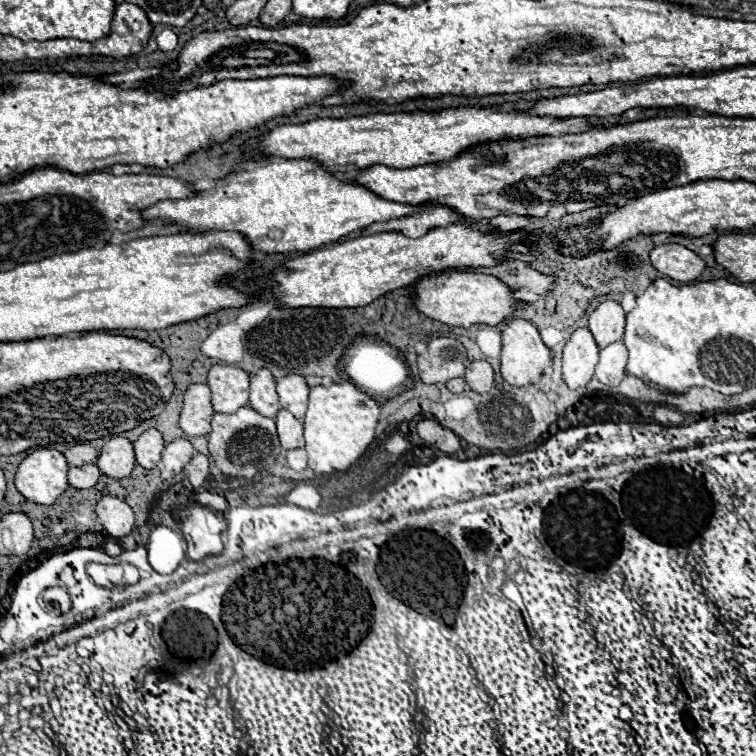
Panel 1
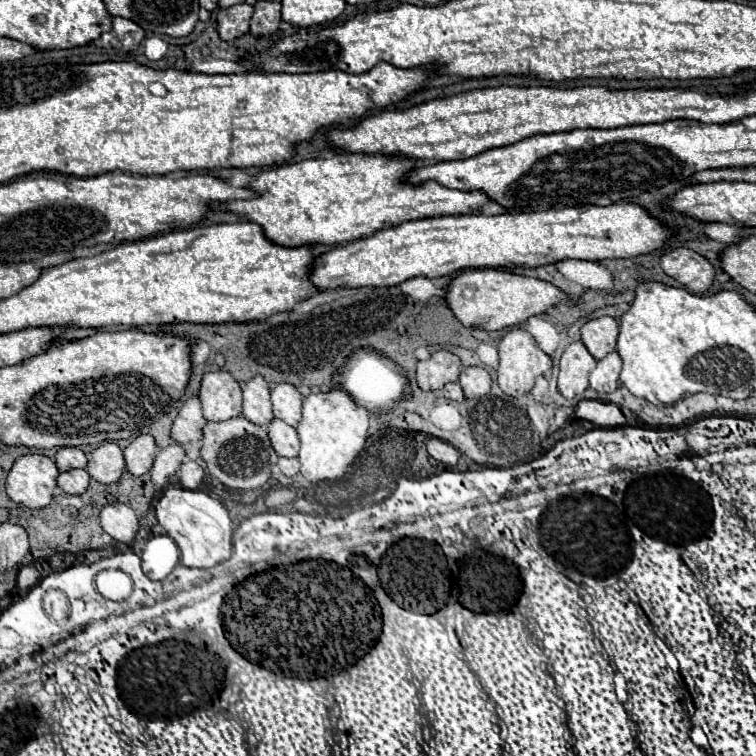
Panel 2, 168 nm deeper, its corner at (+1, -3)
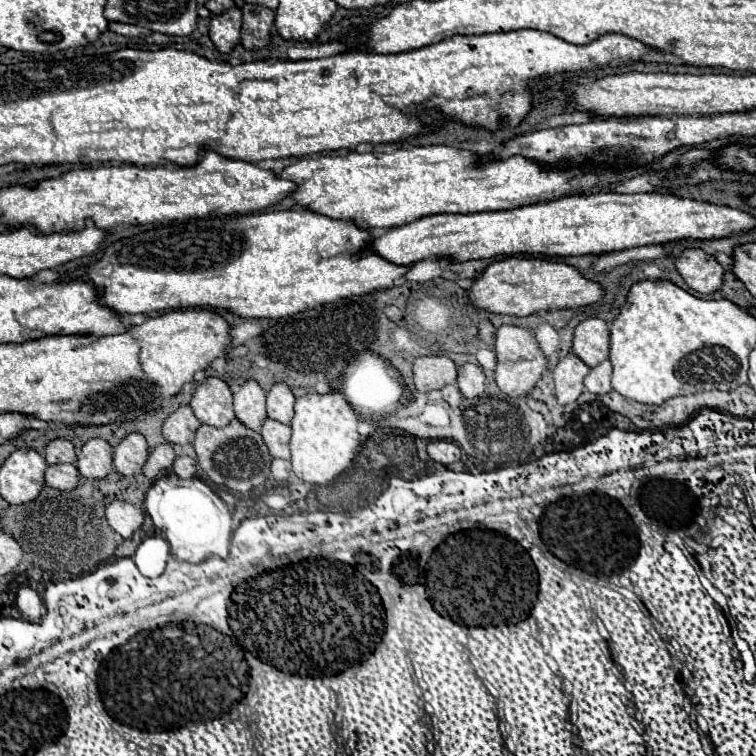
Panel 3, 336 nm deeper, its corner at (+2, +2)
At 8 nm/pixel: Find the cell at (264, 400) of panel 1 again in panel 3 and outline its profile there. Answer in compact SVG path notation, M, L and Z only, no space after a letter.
M248 380L234 394L234 412L244 426L256 432L260 430L262 422L266 420L266 396L264 390L254 380Z

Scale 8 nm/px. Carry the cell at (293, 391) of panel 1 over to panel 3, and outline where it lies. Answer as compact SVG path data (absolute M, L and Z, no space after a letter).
M274 384L268 392L266 400L266 412L268 418L278 420L282 424L290 424L292 414L294 414L294 394L286 384Z

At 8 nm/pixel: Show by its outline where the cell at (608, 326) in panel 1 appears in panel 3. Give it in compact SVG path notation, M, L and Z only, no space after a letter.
M586 318L574 330L572 352L590 368L598 366L608 358L610 350L610 330L600 318Z

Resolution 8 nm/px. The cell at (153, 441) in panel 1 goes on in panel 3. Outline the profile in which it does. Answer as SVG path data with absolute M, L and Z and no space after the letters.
M138 432L128 434L116 448L114 448L114 468L122 476L136 474L148 458L148 444L146 438Z

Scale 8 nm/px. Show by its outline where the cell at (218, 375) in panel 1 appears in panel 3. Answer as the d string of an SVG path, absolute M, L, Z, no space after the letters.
M208 378L200 384L190 400L190 408L202 424L222 428L234 418L232 392L220 378Z

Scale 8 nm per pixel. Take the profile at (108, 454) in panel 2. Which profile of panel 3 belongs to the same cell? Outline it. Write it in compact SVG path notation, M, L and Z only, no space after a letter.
M90 438L78 454L76 468L86 478L106 478L114 470L112 446L100 438Z

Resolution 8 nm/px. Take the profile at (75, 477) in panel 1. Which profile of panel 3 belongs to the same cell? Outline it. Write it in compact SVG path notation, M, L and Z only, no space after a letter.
M54 464L44 472L46 484L58 490L72 490L72 486L78 486L78 476L80 472L74 464Z

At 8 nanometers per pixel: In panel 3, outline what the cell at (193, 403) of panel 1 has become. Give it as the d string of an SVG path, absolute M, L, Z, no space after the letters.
M180 406L172 412L162 424L162 436L172 444L188 444L194 440L194 434L200 426L200 420L192 414L190 406Z

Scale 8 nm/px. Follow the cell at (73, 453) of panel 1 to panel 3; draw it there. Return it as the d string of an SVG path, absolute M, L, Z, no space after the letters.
M52 440L46 446L44 458L48 464L74 464L76 462L76 448L70 440Z

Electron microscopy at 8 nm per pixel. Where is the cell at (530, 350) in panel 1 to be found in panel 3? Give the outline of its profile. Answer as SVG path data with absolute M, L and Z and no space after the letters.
M500 326L498 328L498 332L496 332L496 356L498 356L496 384L504 394L508 394L512 398L526 396L536 386L542 372L546 370L546 356L538 348L534 332L520 328L520 326Z

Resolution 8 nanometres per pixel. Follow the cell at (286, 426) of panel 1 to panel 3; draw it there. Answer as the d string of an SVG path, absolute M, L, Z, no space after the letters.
M266 420L262 424L262 430L260 430L262 438L264 438L264 444L268 446L270 454L274 458L290 458L290 450L288 450L288 442L290 442L290 426L288 424L282 424L282 422L276 422L276 420Z

